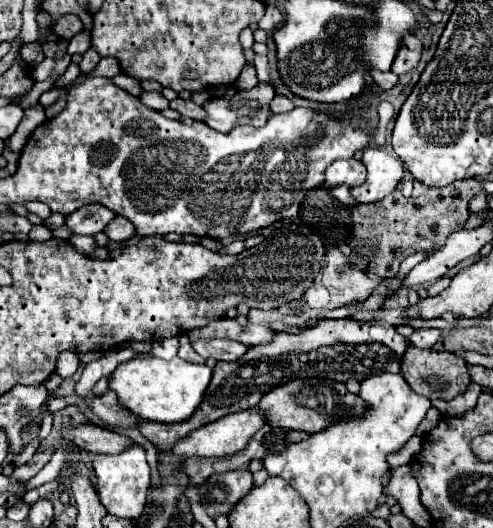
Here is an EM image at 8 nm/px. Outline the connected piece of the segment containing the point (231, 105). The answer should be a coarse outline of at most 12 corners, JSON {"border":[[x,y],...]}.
{"border":[[272,85],[238,91],[230,101],[204,105],[208,127],[266,125]]}

